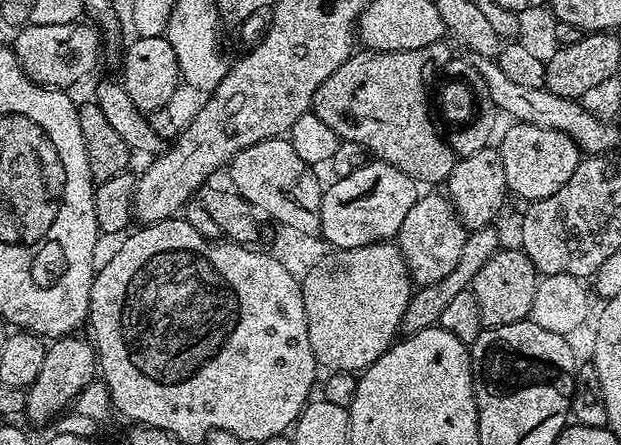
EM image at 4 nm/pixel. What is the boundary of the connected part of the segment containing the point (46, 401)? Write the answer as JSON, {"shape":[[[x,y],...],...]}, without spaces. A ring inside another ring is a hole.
{"shape":[[[79,337],[56,338],[47,346],[45,361],[41,363],[41,373],[37,375],[37,380],[33,380],[33,384],[26,389],[25,418],[28,418],[29,421],[50,423],[52,419],[62,415],[74,403],[77,395],[89,383],[96,381],[97,355],[94,345],[86,337],[84,337],[85,339]]]}

